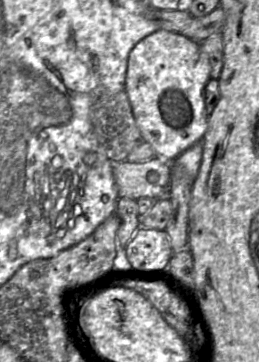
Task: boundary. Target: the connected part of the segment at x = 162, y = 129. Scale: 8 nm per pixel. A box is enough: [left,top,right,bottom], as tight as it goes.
[125,29,211,162]

